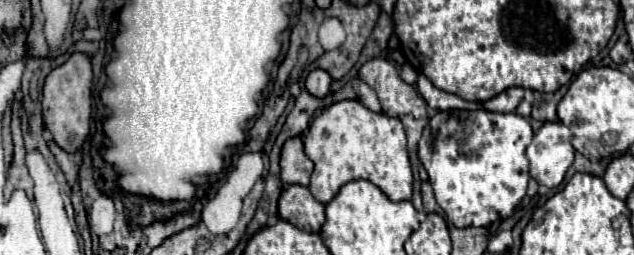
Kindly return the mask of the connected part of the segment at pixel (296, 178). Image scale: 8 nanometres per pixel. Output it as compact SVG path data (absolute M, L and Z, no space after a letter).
M300 137L288 139L282 147L280 157L280 169L282 169L282 181L284 185L308 185L314 163L306 157L304 145Z

